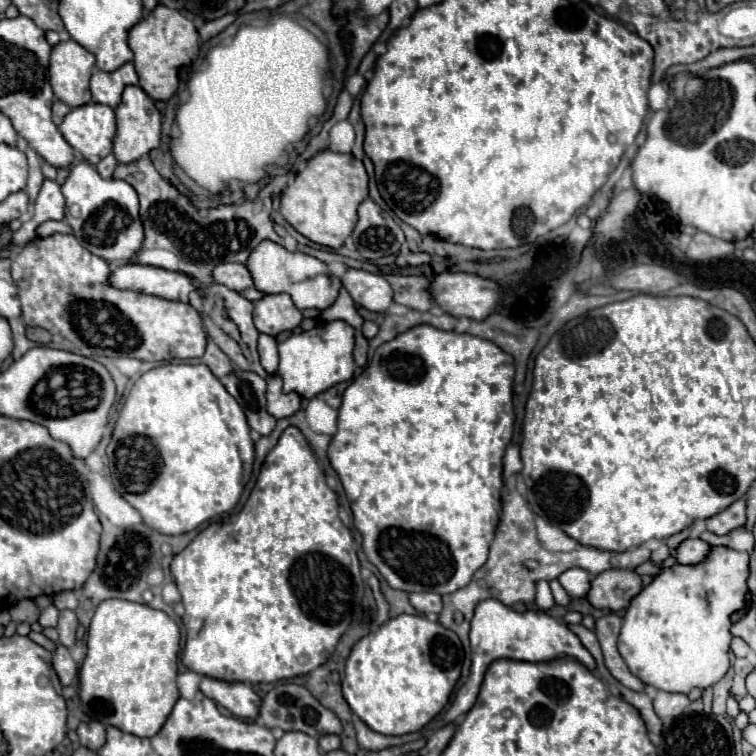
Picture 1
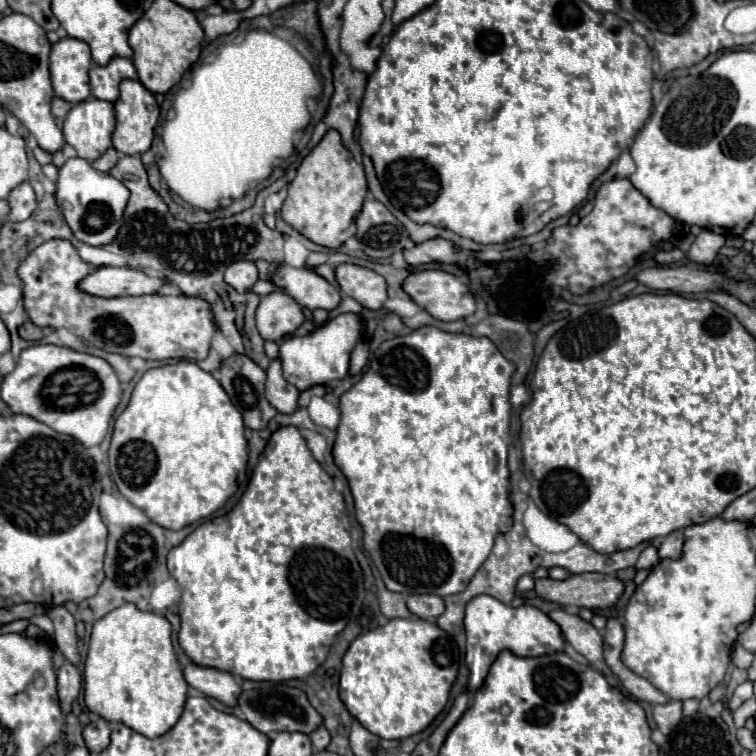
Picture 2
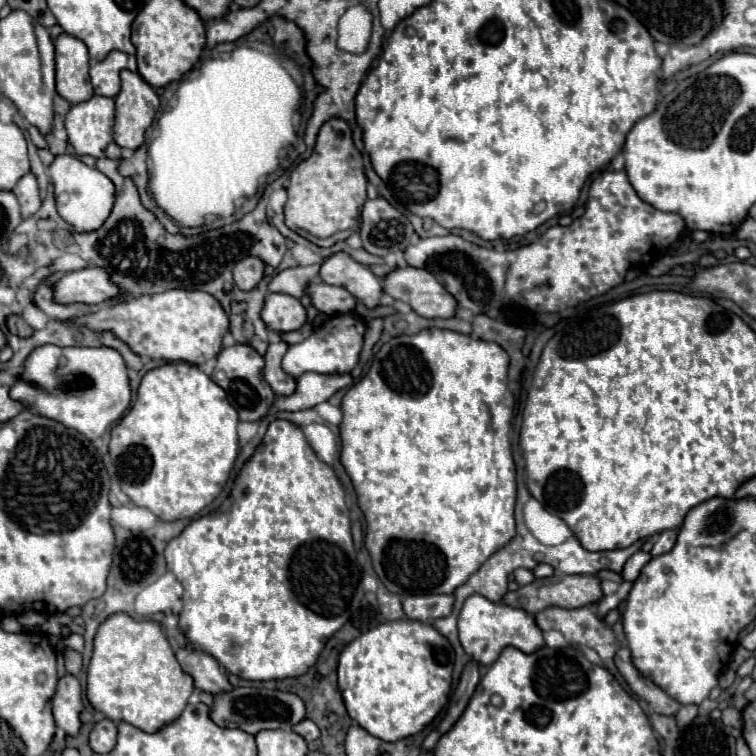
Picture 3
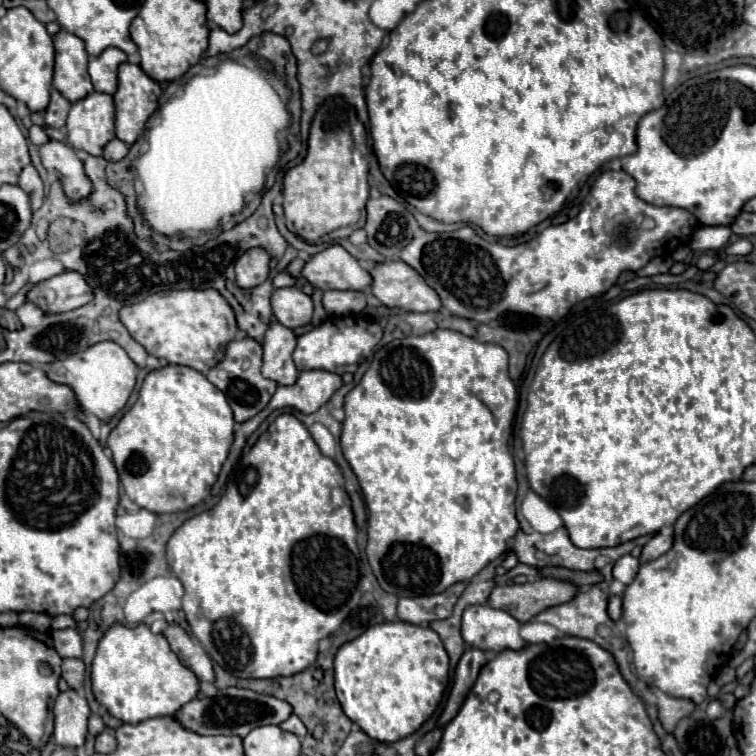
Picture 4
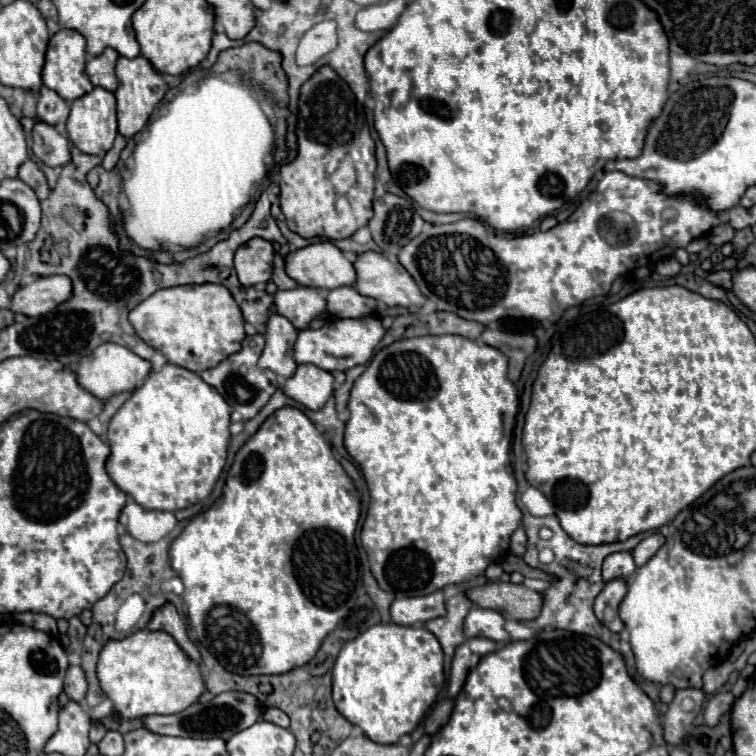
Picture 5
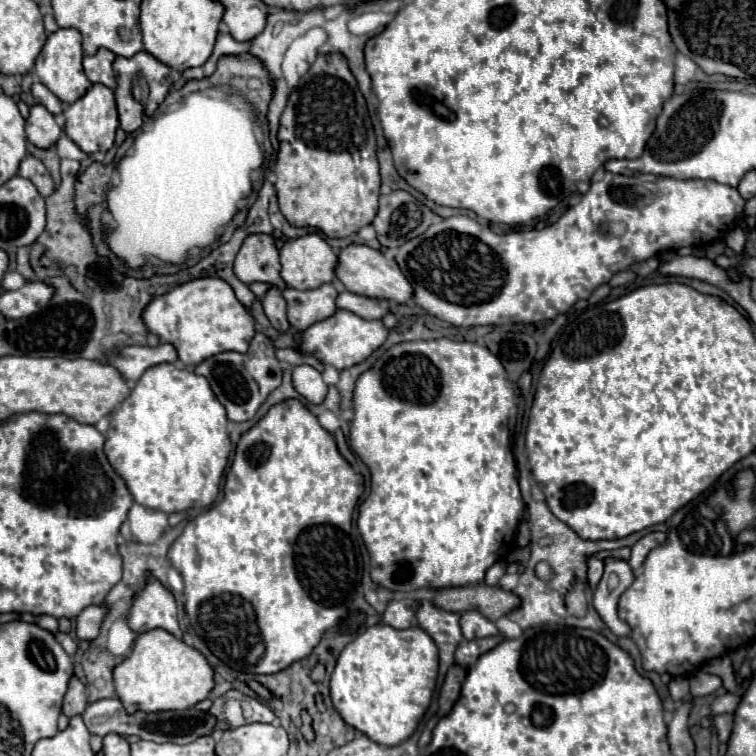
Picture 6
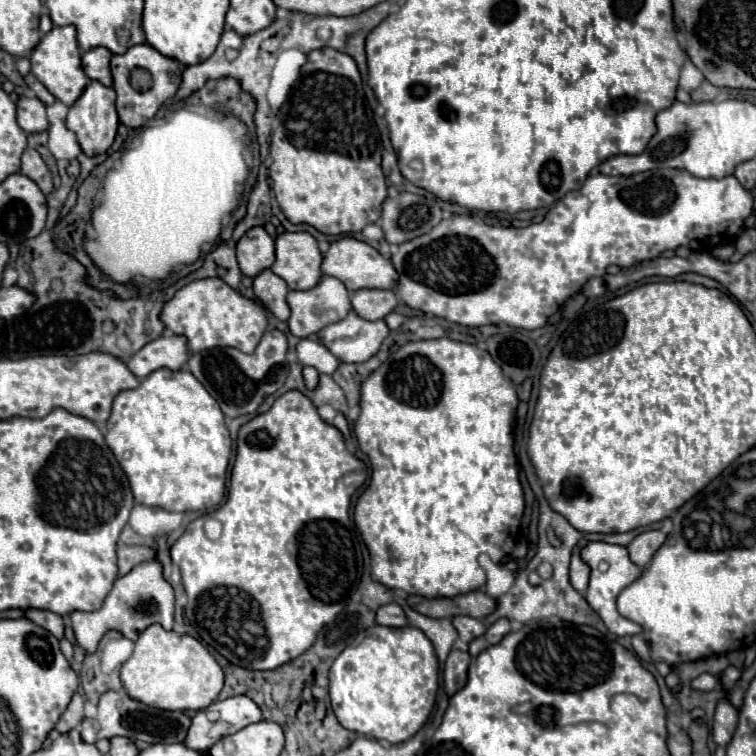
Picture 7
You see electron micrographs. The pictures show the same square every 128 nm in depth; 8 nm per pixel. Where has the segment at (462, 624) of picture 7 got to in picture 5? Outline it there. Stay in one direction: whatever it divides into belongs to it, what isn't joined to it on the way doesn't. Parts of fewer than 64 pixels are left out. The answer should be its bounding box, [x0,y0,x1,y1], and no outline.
[464,606,510,642]

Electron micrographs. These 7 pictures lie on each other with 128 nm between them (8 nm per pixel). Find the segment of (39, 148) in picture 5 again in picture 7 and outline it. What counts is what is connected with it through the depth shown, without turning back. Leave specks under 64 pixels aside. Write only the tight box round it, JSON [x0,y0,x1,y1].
[18,98,48,134]

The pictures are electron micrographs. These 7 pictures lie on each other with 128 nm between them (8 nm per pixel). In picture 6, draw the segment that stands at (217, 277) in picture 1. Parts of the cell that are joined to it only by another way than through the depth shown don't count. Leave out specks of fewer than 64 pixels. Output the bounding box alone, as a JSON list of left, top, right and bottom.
[234,234,324,372]

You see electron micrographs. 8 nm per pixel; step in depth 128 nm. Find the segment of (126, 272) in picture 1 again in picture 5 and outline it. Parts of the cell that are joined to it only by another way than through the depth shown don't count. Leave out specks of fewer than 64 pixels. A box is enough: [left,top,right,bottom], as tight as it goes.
[10,276,72,316]

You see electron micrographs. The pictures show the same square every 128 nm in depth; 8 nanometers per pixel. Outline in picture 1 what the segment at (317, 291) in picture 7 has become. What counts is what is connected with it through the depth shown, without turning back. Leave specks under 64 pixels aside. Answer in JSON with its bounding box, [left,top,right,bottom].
[254,294,302,336]

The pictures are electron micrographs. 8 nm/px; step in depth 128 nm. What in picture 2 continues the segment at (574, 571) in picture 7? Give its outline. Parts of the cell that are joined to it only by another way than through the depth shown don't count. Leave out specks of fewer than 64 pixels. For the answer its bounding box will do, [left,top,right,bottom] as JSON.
[636,546,660,570]

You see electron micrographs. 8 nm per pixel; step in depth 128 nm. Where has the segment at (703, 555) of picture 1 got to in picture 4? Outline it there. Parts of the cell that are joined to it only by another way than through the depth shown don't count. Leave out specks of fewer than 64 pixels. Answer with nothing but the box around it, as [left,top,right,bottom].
[640,530,674,562]

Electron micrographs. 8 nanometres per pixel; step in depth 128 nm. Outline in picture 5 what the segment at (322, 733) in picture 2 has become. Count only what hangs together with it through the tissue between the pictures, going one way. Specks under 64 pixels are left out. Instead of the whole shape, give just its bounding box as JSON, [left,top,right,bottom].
[264,708,290,728]

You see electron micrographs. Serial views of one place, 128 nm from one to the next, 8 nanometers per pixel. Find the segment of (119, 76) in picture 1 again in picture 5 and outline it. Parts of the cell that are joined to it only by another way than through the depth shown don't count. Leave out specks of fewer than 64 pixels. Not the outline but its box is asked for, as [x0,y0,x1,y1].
[86,48,118,92]

